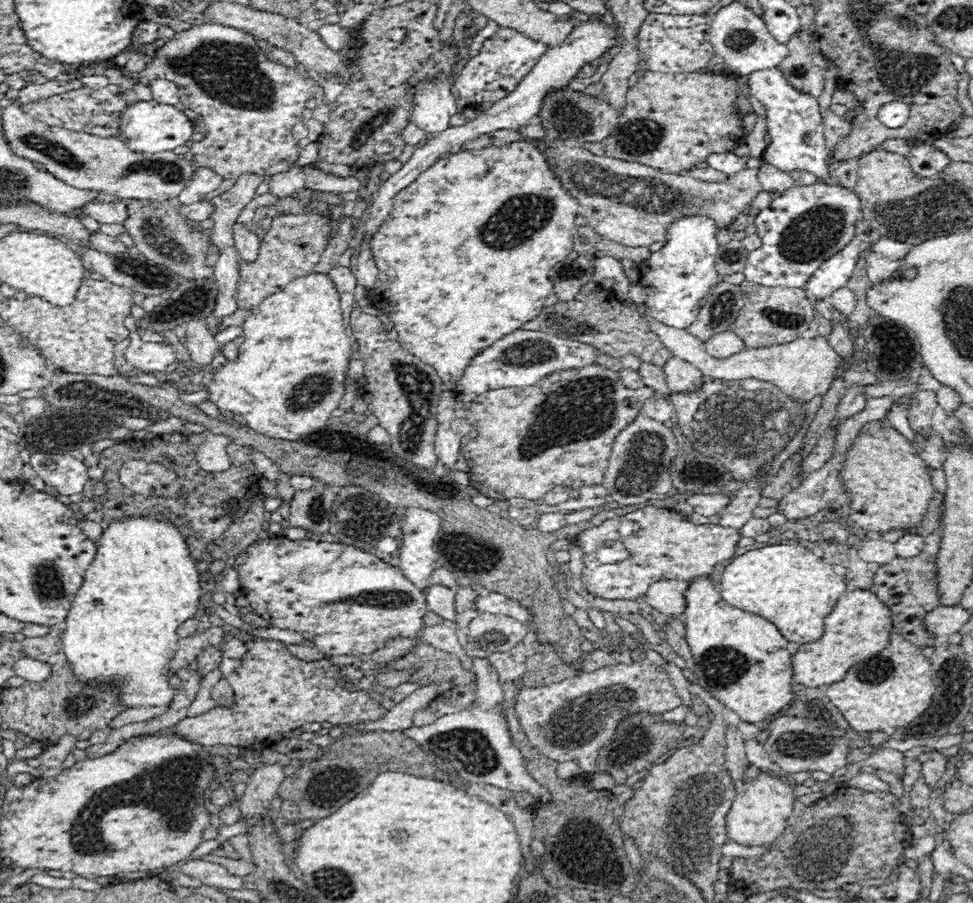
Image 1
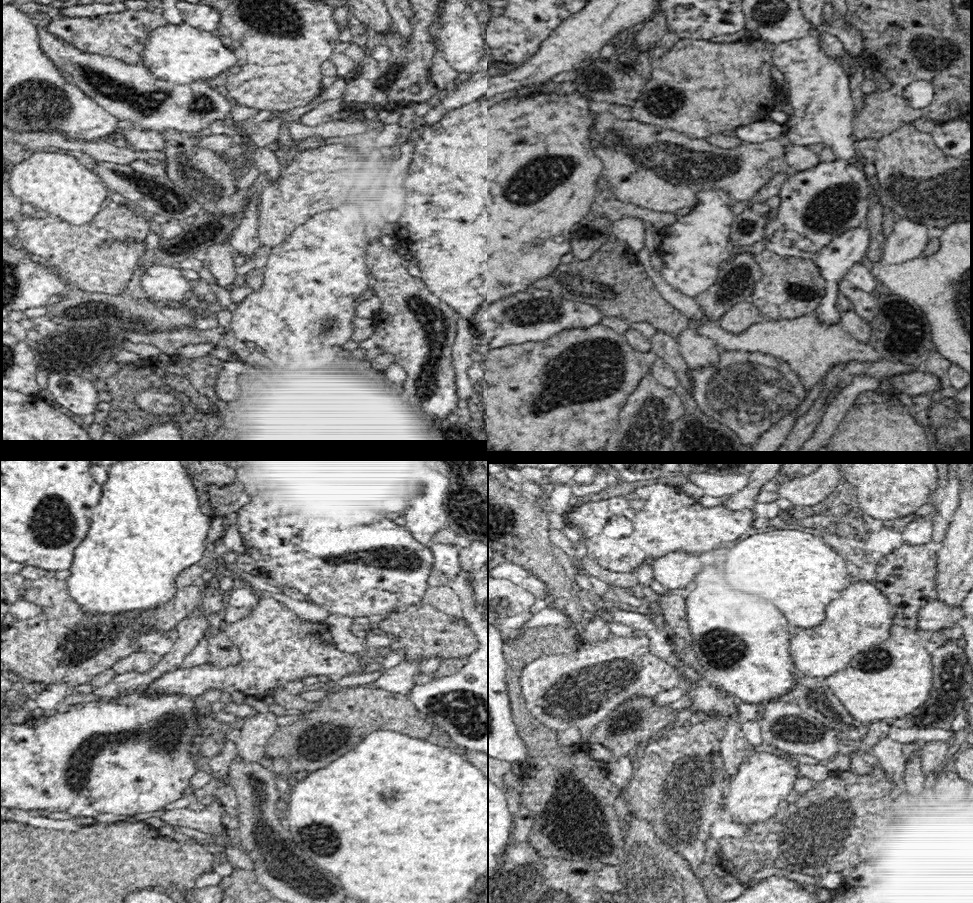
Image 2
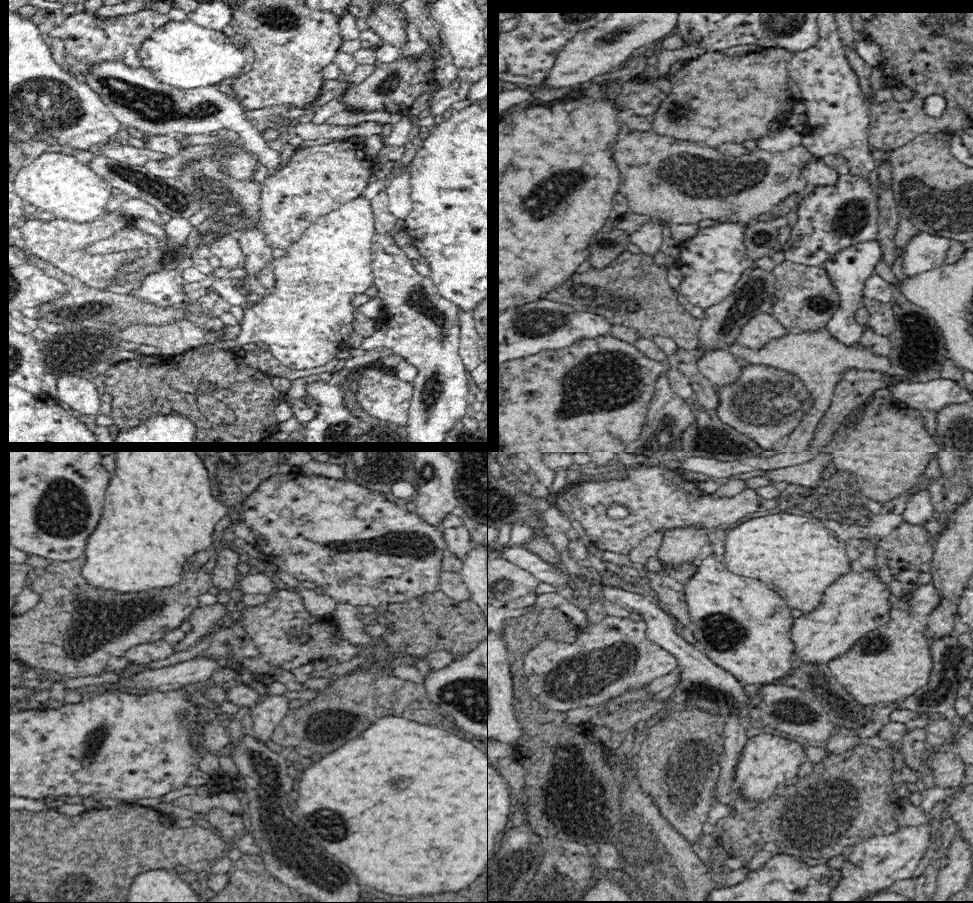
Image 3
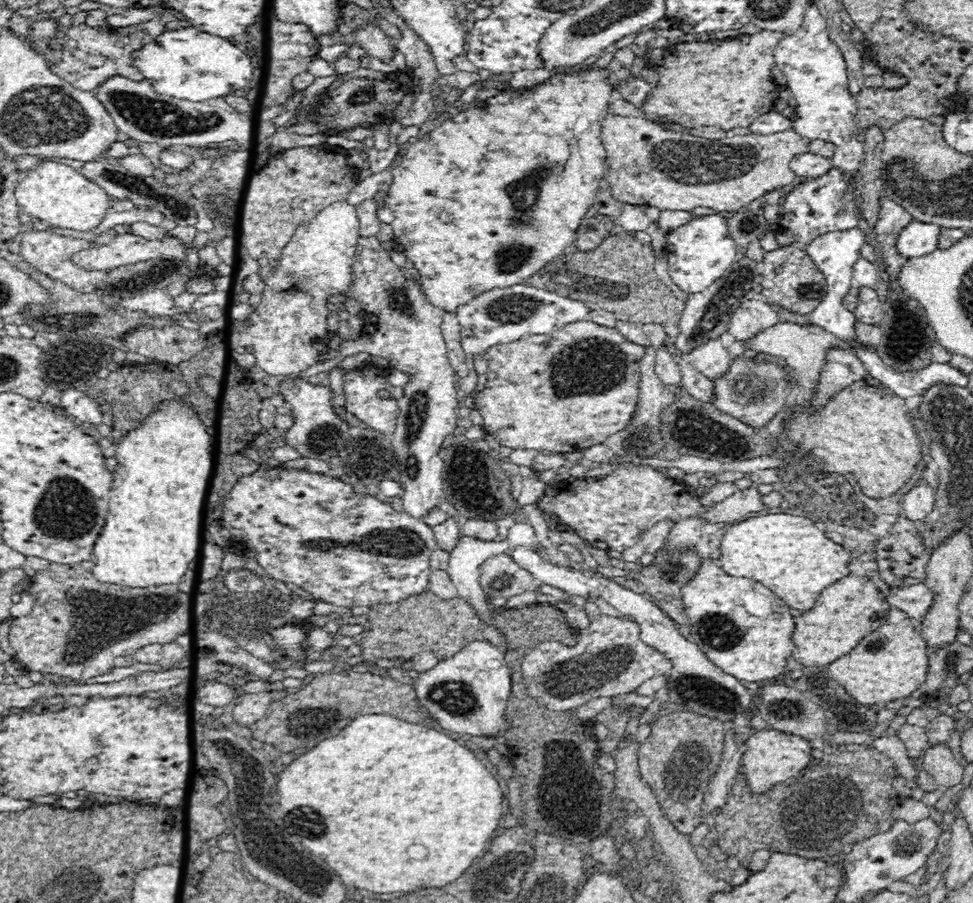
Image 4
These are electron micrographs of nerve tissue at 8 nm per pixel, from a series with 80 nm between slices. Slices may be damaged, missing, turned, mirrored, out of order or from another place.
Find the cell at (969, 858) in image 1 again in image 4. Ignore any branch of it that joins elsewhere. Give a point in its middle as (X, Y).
(972, 806)

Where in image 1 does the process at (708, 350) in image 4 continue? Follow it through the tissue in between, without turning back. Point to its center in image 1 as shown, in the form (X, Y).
(681, 376)

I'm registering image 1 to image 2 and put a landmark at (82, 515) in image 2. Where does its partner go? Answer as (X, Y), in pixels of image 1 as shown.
(77, 570)

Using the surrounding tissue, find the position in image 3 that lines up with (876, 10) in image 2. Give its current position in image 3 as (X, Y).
(892, 23)

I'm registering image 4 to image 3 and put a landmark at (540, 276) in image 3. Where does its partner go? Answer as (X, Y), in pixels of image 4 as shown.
(522, 263)

